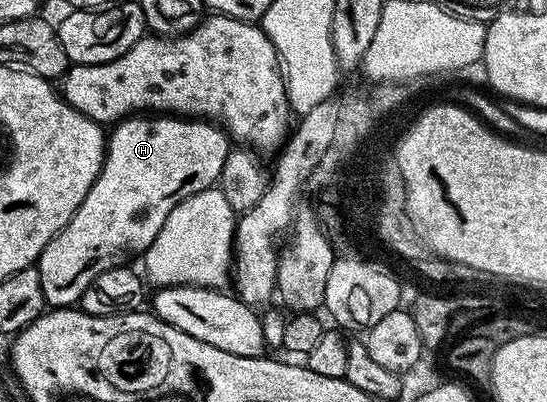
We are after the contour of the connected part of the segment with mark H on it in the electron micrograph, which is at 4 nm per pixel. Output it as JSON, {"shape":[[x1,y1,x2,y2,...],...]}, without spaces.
{"shape":[[140,113,115,124,107,136,104,164,94,185,90,185,90,193,86,193,74,217,40,254,38,266,45,304,52,309,79,304,82,293,90,289,90,281,94,281,98,273,125,266,131,255,143,256,154,237,158,237,158,229,166,225,170,209,186,201,186,197,209,190,219,180,229,150,230,140,224,128,211,121,173,117,167,113,156,113,151,117]]}

